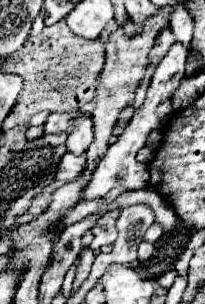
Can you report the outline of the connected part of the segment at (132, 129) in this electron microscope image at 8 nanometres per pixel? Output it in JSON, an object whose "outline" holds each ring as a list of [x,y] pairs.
{"outline":[[[174,42],[170,52],[166,54],[166,58],[158,64],[156,68],[156,74],[150,82],[150,88],[148,88],[148,94],[146,94],[146,100],[144,104],[134,112],[132,120],[128,122],[126,130],[122,132],[122,136],[116,140],[116,144],[112,144],[108,150],[106,150],[106,158],[102,156],[100,158],[100,164],[98,168],[94,170],[90,182],[86,184],[86,188],[82,190],[82,196],[80,200],[96,200],[96,198],[104,198],[114,186],[126,186],[128,190],[140,190],[140,188],[146,188],[148,186],[148,180],[150,180],[150,172],[148,172],[148,166],[146,164],[140,164],[136,162],[136,154],[140,148],[144,148],[146,144],[146,138],[152,130],[156,128],[162,128],[162,124],[168,120],[168,116],[172,114],[172,94],[176,92],[176,88],[180,86],[180,80],[184,76],[184,66],[186,66],[186,58],[188,58],[188,52],[182,44]]]}

